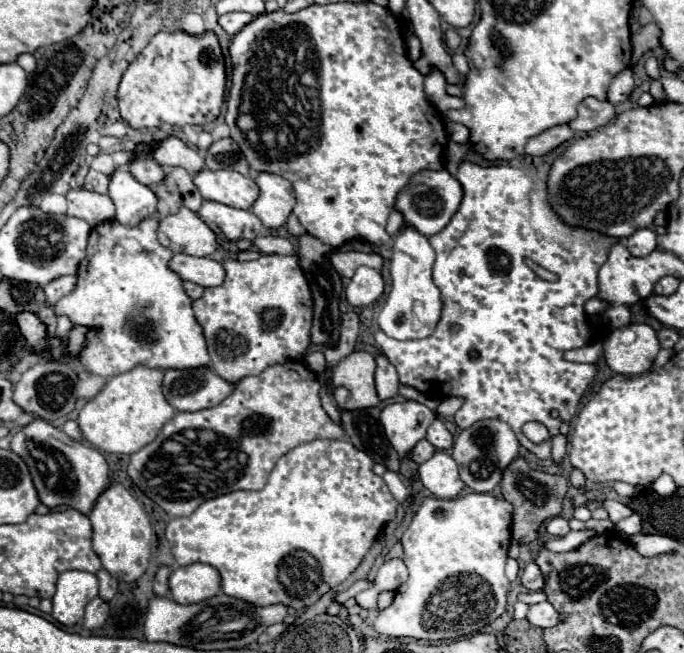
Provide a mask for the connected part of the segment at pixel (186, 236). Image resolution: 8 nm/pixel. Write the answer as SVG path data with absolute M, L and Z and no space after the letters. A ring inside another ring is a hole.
M185 207L159 221L157 237L159 243L173 253L207 257L217 249L217 235L199 219L197 213Z

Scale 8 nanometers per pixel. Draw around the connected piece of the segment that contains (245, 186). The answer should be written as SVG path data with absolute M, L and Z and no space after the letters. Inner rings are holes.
M203 169L195 175L193 181L203 199L217 201L237 209L251 209L251 205L259 197L257 183L237 171Z

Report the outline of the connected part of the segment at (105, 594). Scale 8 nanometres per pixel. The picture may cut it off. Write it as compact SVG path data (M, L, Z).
M105 569L97 571L97 577L99 577L99 597L103 601L111 601L117 593L117 579L113 579Z

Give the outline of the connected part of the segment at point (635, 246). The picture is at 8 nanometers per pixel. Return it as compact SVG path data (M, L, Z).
M639 229L635 231L627 241L625 241L627 249L631 255L635 257L645 257L651 251L655 251L657 247L657 235L653 229Z

